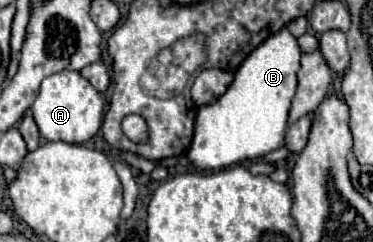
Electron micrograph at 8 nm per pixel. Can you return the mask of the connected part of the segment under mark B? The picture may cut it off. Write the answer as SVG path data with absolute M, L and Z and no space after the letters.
M287 26L249 52L237 68L227 92L217 98L217 102L199 108L187 158L201 170L219 170L281 148L289 106L297 86L295 74L299 70L299 58L301 50L297 38Z

